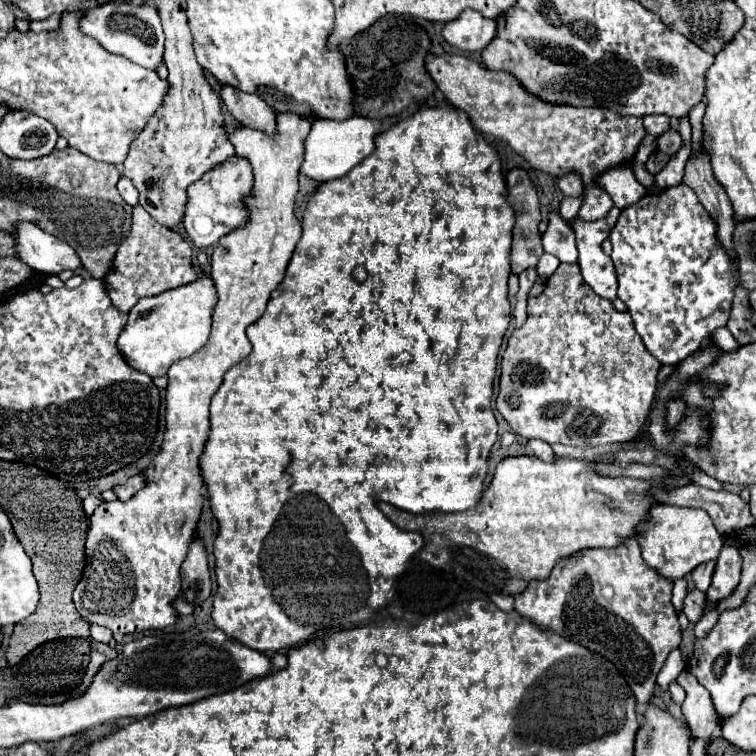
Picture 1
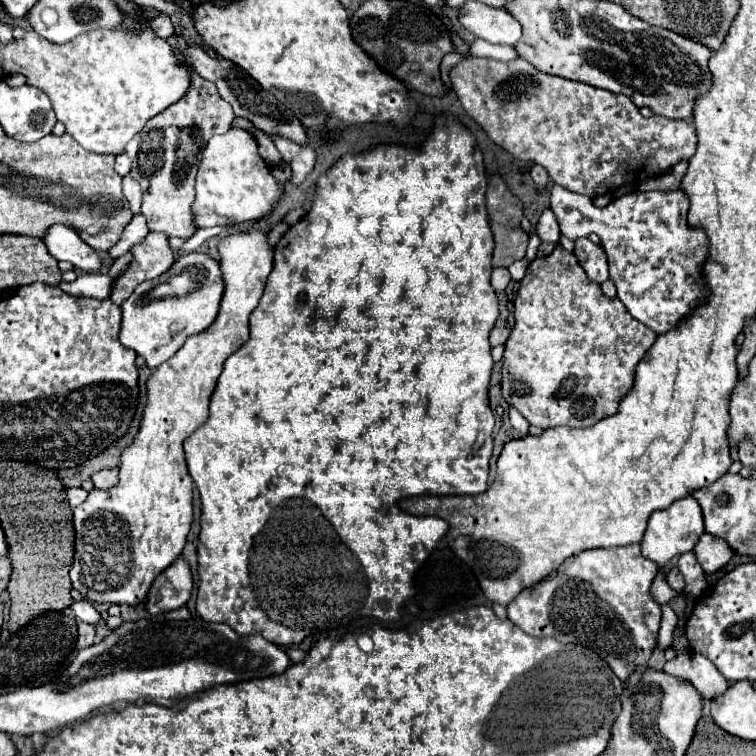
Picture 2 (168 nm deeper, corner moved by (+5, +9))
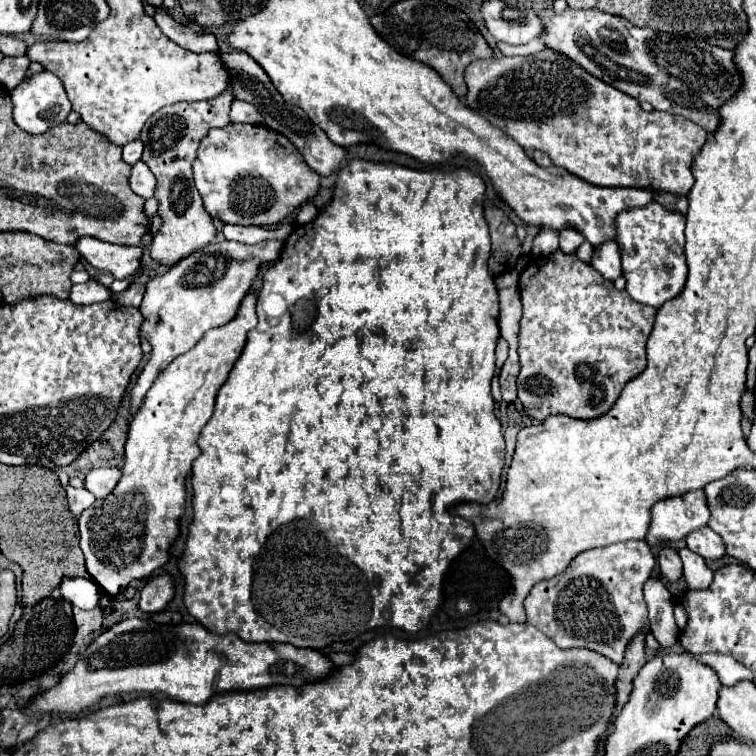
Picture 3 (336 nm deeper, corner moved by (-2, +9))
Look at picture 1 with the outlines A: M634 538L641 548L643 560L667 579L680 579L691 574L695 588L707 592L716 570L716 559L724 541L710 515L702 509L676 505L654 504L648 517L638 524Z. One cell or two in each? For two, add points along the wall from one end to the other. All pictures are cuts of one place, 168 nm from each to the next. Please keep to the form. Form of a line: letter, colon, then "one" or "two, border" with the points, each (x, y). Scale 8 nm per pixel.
A: two, border (715, 560), (702, 562), (691, 571), (691, 574)

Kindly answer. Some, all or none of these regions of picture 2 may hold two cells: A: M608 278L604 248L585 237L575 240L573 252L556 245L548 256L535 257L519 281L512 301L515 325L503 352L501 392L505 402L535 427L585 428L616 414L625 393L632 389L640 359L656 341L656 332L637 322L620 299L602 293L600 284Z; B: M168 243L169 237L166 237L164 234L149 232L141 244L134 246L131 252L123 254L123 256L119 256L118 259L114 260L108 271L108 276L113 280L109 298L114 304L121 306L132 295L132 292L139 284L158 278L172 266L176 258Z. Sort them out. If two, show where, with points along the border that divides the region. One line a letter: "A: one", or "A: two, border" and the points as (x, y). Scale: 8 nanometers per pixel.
A: two, border (573, 251), (583, 271), (599, 284)
B: two, border (131, 252), (133, 259), (130, 264), (113, 280)

